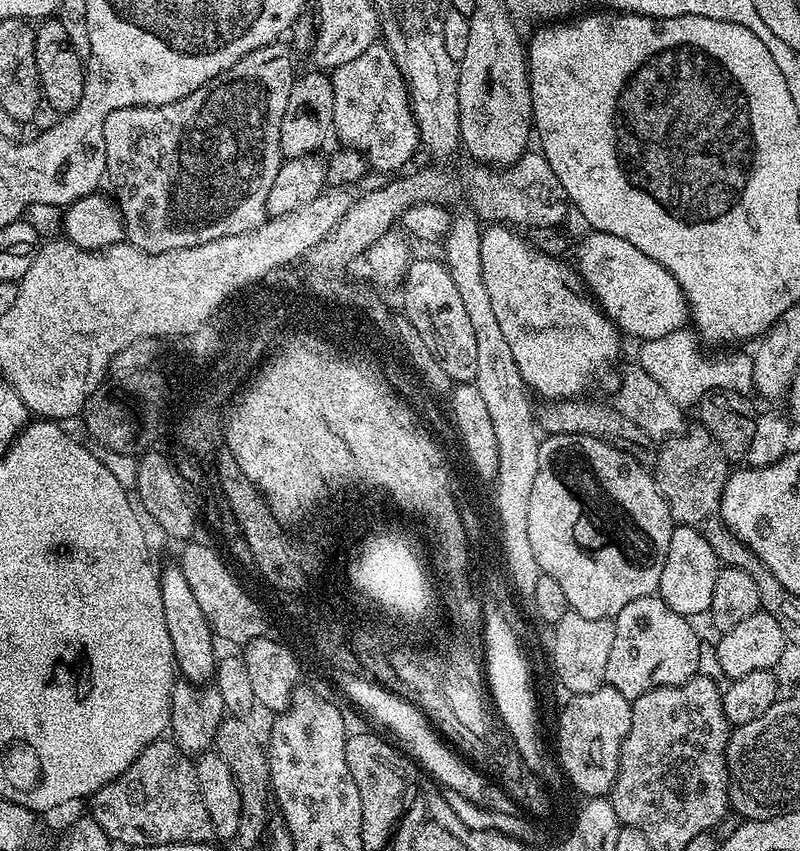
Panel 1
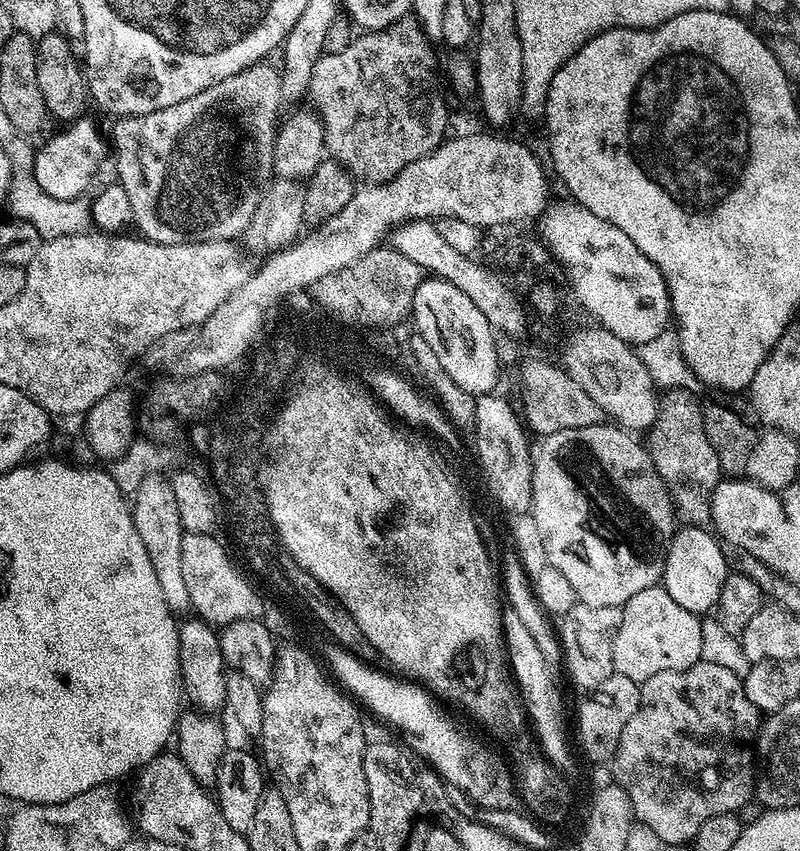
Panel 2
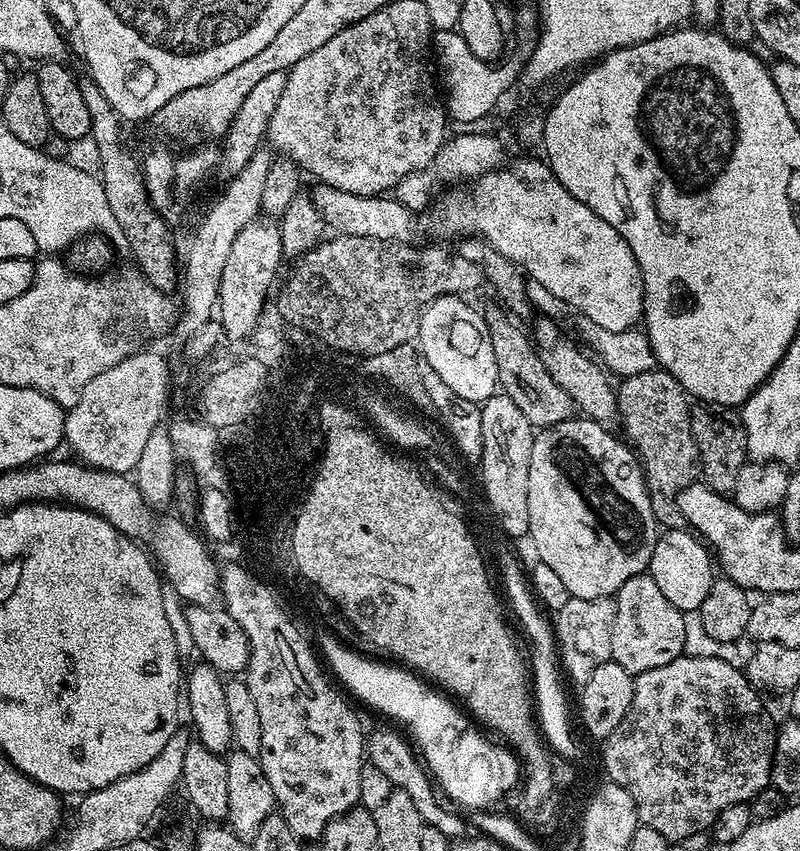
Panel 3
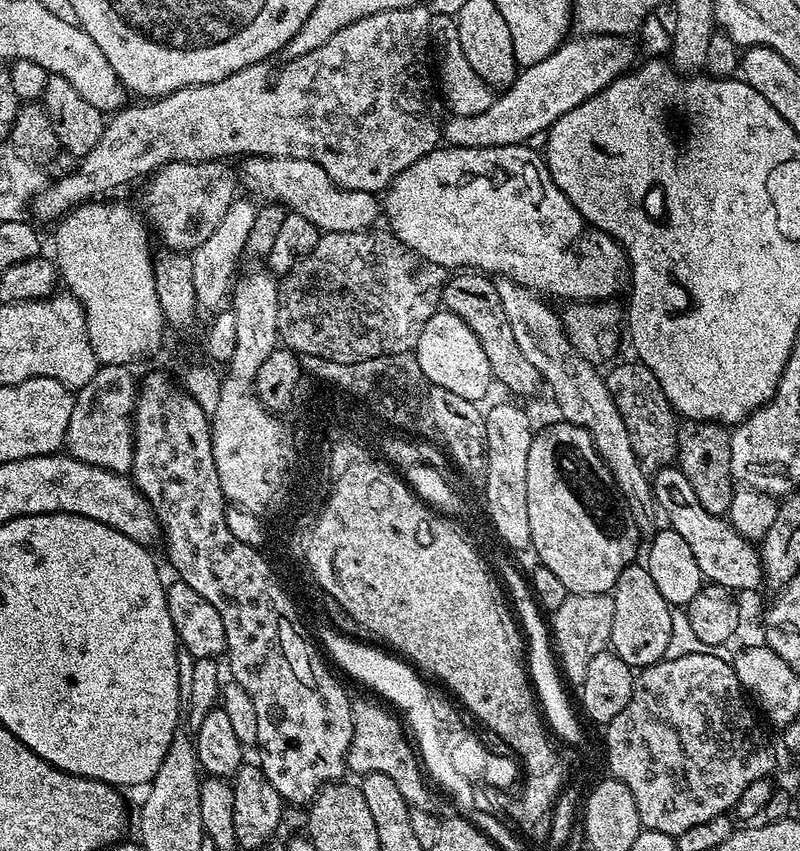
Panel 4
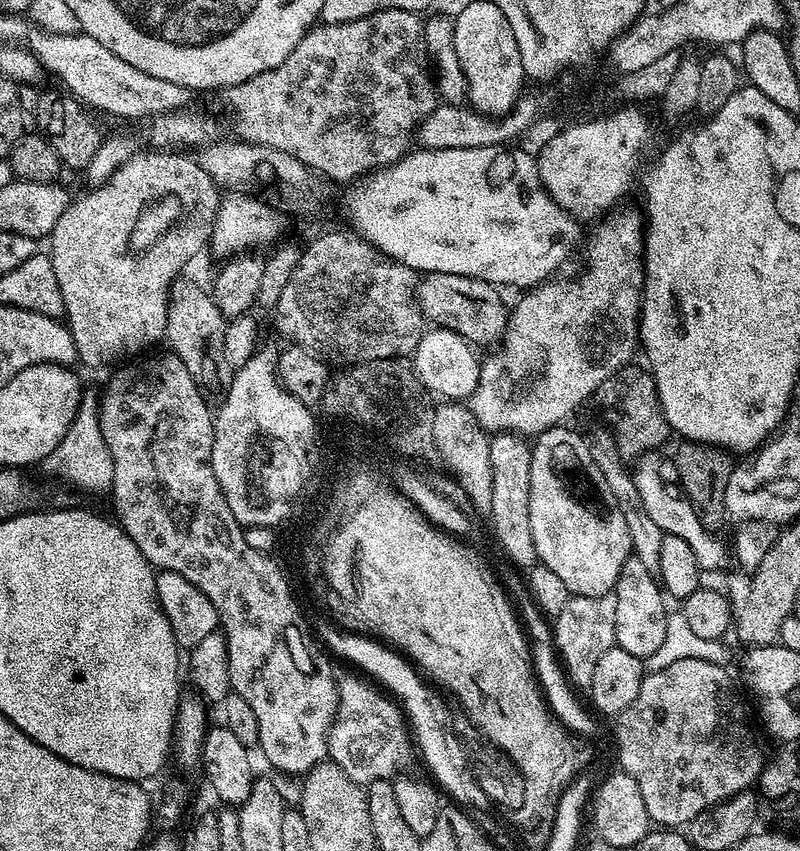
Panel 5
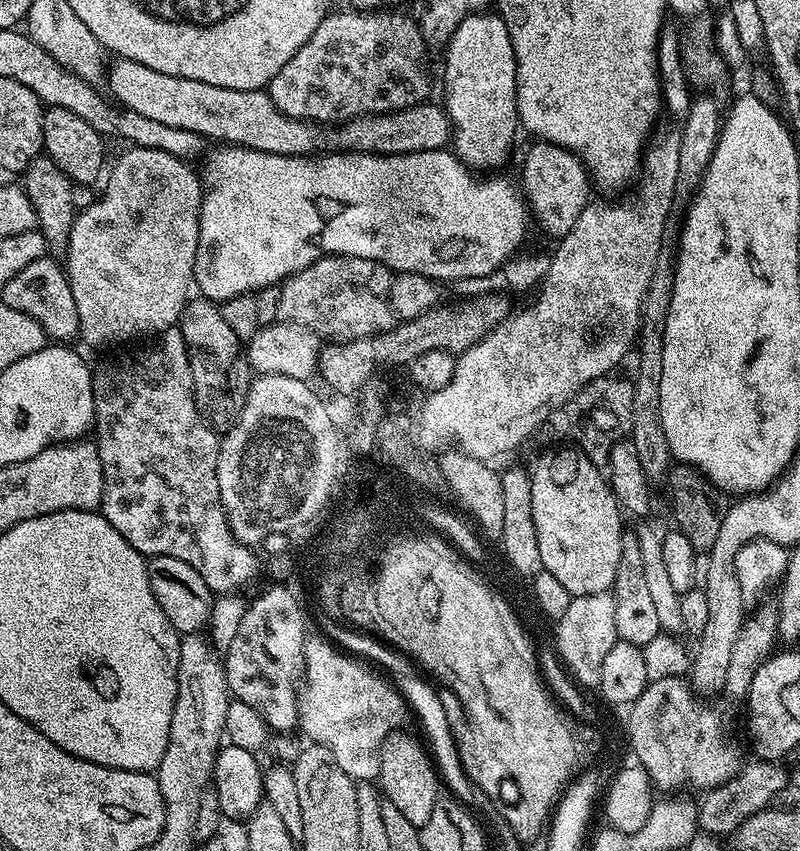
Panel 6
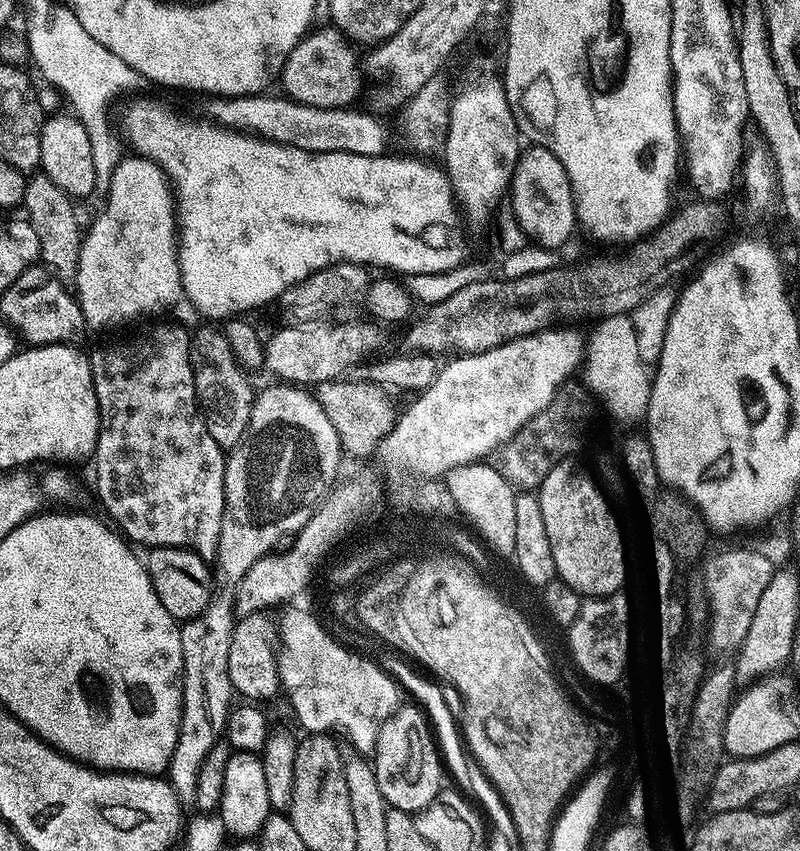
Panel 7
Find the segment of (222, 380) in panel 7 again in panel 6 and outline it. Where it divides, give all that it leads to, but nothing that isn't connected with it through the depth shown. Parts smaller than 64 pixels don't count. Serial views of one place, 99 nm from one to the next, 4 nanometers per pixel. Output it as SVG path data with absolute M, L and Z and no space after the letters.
M203 298L189 301L178 327L187 344L195 406L213 429L228 431L241 416L252 381L252 372L244 359L240 341L222 318L219 305Z

